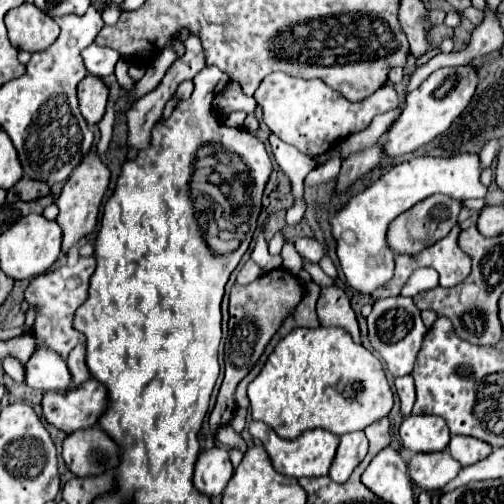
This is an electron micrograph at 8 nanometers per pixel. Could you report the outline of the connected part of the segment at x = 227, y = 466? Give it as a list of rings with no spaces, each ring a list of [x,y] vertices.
[[[215,446],[199,454],[193,482],[199,492],[211,498],[225,490],[231,474],[233,474],[233,466],[229,460],[229,450],[223,446]]]

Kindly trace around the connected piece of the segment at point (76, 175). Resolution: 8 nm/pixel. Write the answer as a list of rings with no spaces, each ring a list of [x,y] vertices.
[[[89,152],[83,158],[83,164],[79,164],[79,168],[75,168],[75,172],[71,174],[71,178],[65,182],[57,206],[59,206],[59,216],[57,222],[63,230],[63,246],[61,252],[67,254],[71,250],[71,246],[77,246],[77,242],[81,238],[85,238],[87,234],[91,234],[97,226],[97,216],[99,216],[99,206],[101,200],[105,196],[105,190],[109,186],[109,170],[107,166],[101,162],[101,158],[95,152]]]

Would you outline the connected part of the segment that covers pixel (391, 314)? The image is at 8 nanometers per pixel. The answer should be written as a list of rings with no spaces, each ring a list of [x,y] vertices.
[[[391,296],[391,298],[377,300],[373,304],[371,314],[367,316],[367,326],[369,326],[369,342],[379,352],[387,370],[393,376],[411,374],[417,352],[419,352],[421,342],[423,342],[423,336],[427,332],[423,320],[421,320],[419,308],[415,308],[413,300],[405,298],[405,296]]]

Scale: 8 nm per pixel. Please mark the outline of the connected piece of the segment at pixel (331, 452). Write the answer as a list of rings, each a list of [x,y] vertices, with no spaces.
[[[251,420],[249,432],[251,432],[251,436],[257,436],[261,440],[263,448],[267,450],[267,454],[271,458],[273,468],[279,474],[289,476],[289,478],[297,478],[297,480],[299,478],[327,476],[329,474],[329,468],[331,468],[331,462],[335,458],[335,452],[337,452],[337,444],[339,444],[339,438],[335,438],[331,432],[321,430],[321,428],[319,430],[307,430],[297,440],[281,440],[269,426],[265,426],[263,422]]]

